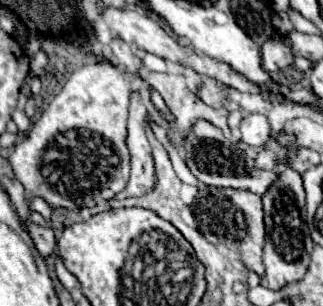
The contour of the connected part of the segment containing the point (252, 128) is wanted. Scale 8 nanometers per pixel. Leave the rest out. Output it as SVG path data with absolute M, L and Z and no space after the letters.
M248 115L240 123L240 133L242 141L252 147L264 147L266 141L270 139L270 125L264 115Z

